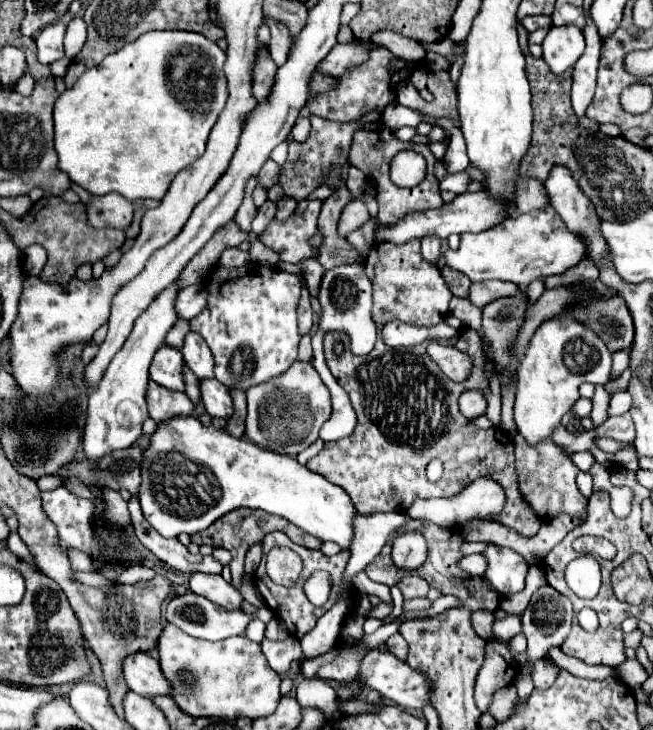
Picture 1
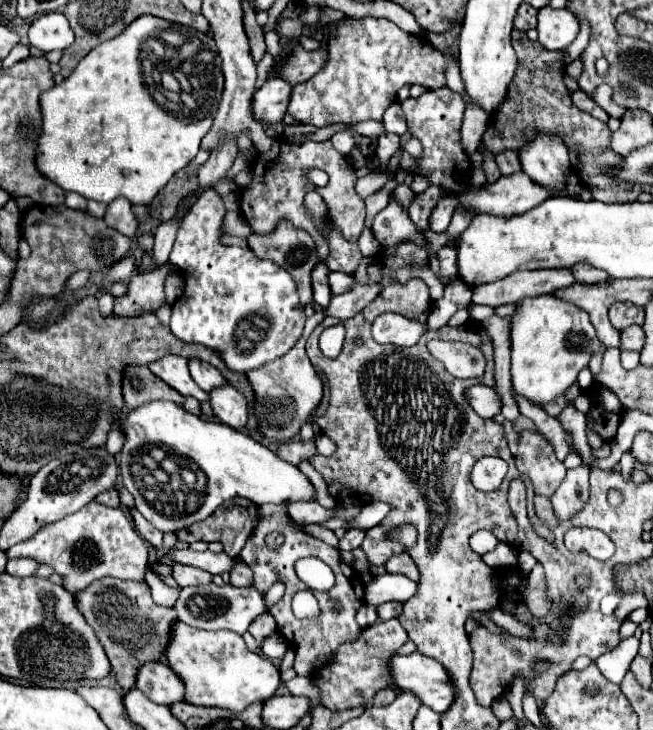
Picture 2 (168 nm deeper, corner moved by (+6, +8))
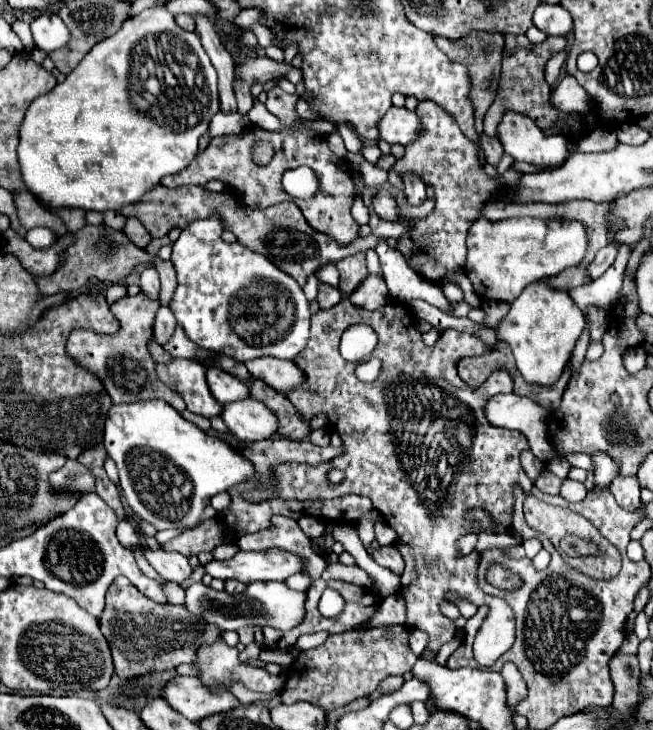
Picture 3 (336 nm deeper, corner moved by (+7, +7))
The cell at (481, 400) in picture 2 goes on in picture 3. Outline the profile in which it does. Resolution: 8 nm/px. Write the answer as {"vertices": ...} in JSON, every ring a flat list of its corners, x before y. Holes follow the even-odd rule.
{"vertices":[[514,393,494,395,486,401,484,415,496,427,508,427,524,433,532,453,540,461,549,462,553,458,554,448,546,439,548,413,532,399,518,397]]}

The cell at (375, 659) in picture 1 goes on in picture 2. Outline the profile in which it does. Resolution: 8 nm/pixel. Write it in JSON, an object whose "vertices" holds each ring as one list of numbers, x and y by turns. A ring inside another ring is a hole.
{"vertices":[[413,652,409,656,393,656,391,666,395,688,415,692,419,700,437,714,451,708,455,700,453,680,437,660]]}

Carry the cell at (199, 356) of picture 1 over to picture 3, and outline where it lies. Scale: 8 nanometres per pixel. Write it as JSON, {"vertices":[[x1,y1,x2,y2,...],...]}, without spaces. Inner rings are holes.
{"vertices":[[218,367,206,369,206,381,208,381,212,397,222,405,228,401,246,399,250,395,250,391,246,389,246,385,242,385,242,381,236,381,236,377,232,377,230,373,226,373]]}

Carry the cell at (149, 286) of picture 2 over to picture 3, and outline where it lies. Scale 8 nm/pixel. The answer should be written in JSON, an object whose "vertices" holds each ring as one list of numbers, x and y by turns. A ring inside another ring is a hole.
{"vertices":[[142,291,134,297,124,297,110,305,112,315,120,321,118,333,100,335,94,331,76,329,70,335,66,349,68,349,68,353,72,353,72,357,80,365,86,365,86,369,94,369,94,373,98,373,98,377,106,385,106,391,110,393,114,403,132,403,132,401,140,401,140,399,162,399,168,405,172,405,176,411,182,413,186,409,182,397,158,379,158,375,154,371,156,363,152,361,152,357,146,349,146,343,152,337,154,317,156,317,158,309,160,309,160,301,146,297,146,293,142,293]]}

